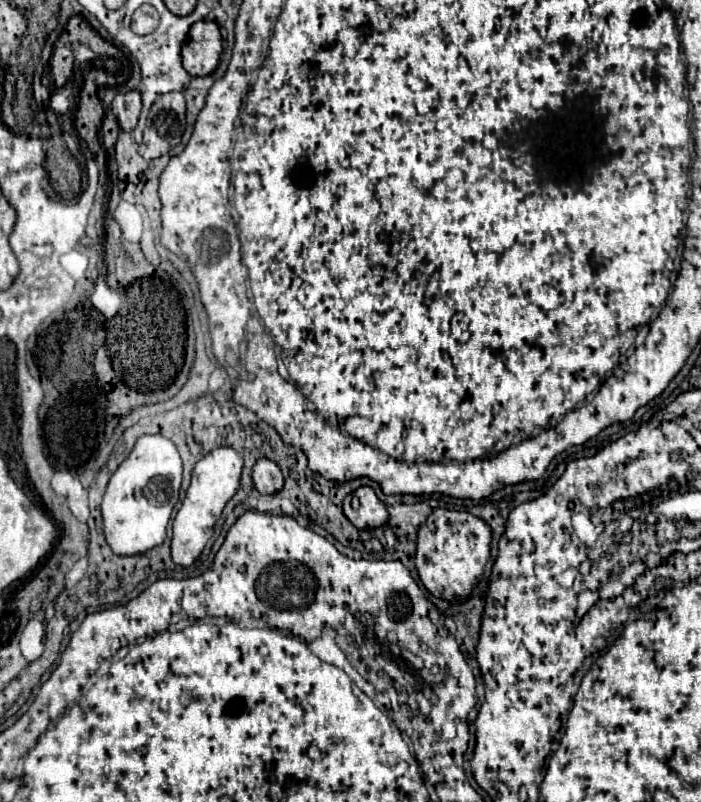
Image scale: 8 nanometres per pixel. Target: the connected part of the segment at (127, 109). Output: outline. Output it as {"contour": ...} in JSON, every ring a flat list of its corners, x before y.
{"contour":[[132,90,128,94,118,94,112,102,112,112,116,114,122,130,134,130,142,110,142,92]]}

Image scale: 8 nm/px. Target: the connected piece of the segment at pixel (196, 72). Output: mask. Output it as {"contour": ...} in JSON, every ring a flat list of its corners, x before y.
{"contour":[[196,22,188,32,188,42,182,46,182,64,190,76,210,76,222,54,222,36,216,22]]}

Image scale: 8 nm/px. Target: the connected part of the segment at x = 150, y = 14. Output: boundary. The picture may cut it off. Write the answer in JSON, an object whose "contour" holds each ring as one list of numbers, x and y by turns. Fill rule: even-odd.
{"contour":[[142,4,132,16,132,32,136,34,150,34,158,28,158,12,150,4]]}

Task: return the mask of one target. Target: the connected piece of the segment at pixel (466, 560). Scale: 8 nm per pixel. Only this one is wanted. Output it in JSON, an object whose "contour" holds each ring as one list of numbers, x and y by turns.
{"contour":[[442,508,432,510,428,520,418,528,416,538,416,570,420,582,436,598,448,602,466,598,484,572,490,556,490,538,492,534,488,524,470,512]]}

